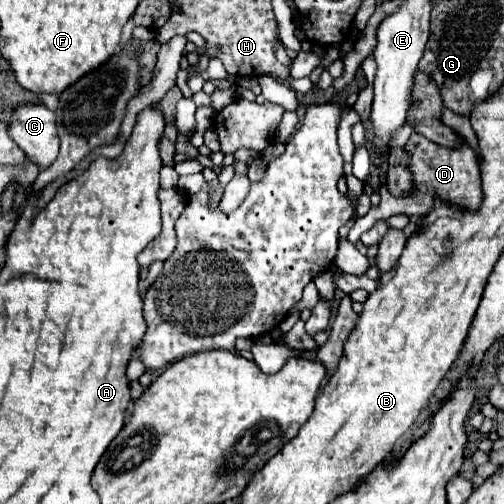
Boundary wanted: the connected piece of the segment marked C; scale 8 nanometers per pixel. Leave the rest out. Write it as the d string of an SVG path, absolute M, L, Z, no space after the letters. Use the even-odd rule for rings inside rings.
M21 104L15 110L9 128L11 138L19 144L19 148L23 148L29 162L43 170L57 160L59 136L55 128L55 114L47 106Z

